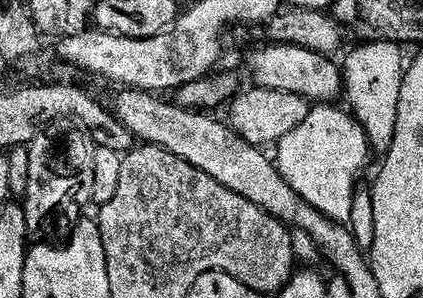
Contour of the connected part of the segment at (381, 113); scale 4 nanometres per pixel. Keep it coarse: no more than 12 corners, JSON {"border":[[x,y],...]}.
{"border":[[399,43],[357,45],[344,96],[378,156],[392,147],[406,60]]}

